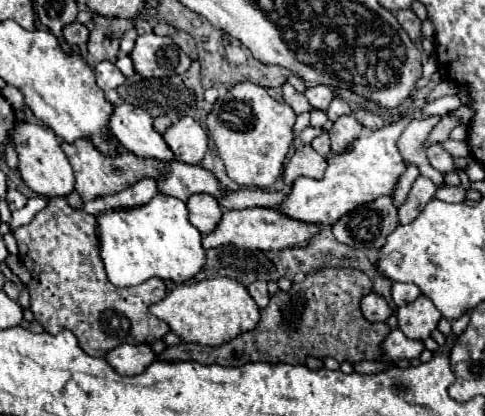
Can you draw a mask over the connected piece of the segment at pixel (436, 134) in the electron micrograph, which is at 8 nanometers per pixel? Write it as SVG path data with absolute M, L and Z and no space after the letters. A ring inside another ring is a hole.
M443 116L443 120L431 130L431 134L427 136L427 140L425 140L425 146L429 148L431 144L439 144L439 142L445 142L447 138L449 138L449 132L457 126L459 122L455 120L455 118L451 118L451 116Z

